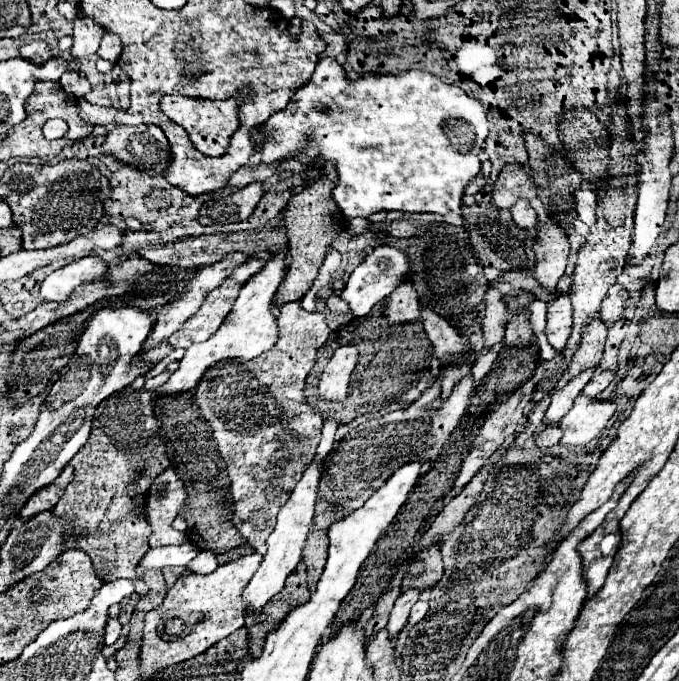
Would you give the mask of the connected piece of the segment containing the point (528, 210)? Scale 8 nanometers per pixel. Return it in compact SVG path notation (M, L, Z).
M517 200L517 204L511 208L511 216L513 216L515 224L525 230L531 230L537 226L537 216L527 200Z

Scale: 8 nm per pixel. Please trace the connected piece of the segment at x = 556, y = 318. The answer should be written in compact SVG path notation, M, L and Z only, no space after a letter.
M559 294L551 304L549 304L549 312L547 312L547 328L545 334L549 338L549 344L555 350L563 350L567 336L571 334L571 302L567 294Z

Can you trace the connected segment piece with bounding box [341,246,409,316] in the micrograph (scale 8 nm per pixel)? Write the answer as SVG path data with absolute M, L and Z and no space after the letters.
M381 246L381 248L375 248L369 258L365 258L349 276L349 282L341 294L341 298L351 306L353 314L355 316L367 316L369 310L381 302L387 294L393 292L393 288L397 288L405 276L409 272L409 260L407 256L397 250L397 248L391 248L391 246Z

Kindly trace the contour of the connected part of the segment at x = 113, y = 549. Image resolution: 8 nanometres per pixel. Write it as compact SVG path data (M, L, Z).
M135 378L133 386L111 394L111 398L105 398L95 408L89 442L69 462L75 468L75 478L73 482L69 482L57 506L53 508L59 516L73 516L75 526L69 530L65 546L85 550L93 558L95 570L99 578L103 578L103 582L135 576L135 566L139 558L149 550L147 536L151 534L151 528L143 514L145 494L153 478L169 466L165 444L157 436L157 422L153 416L153 394L143 388L143 382L143 378Z

